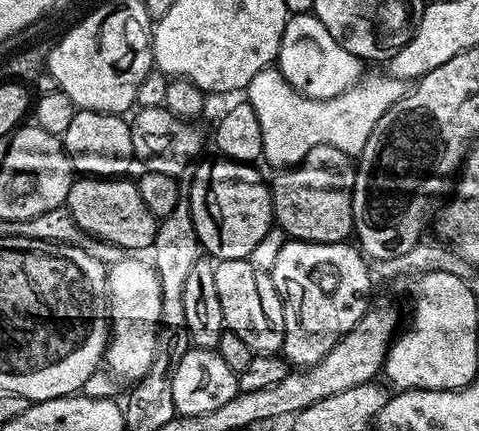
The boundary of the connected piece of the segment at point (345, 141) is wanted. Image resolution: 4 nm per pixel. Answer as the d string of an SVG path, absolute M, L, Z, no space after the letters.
M268 68L257 72L257 76L253 76L253 80L249 80L245 91L245 100L253 108L253 112L257 112L257 121L261 124L261 140L263 141L263 158L269 165L275 166L274 168L290 168L299 165L303 161L303 157L309 152L309 148L317 148L317 144L325 144L326 146L332 146L333 148L341 148L341 152L352 156L358 156L365 148L365 140L369 140L369 132L373 132L373 128L377 128L377 120L381 120L381 116L385 116L385 112L391 107L394 102L401 100L403 95L408 93L409 86L402 78L396 78L390 73L384 72L384 74L375 74L364 77L362 80L355 83L346 90L344 94L338 94L332 98L306 98L304 94L298 94L293 87L285 80L285 76L279 71L278 68Z

